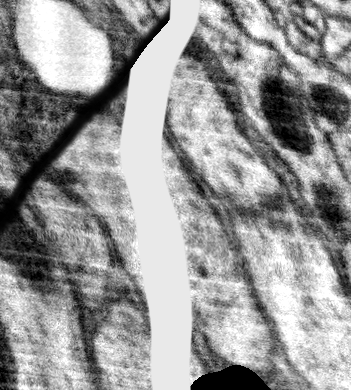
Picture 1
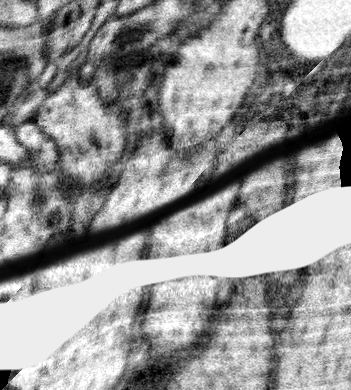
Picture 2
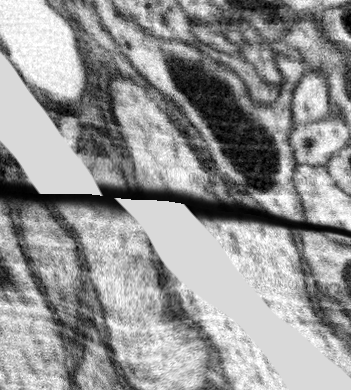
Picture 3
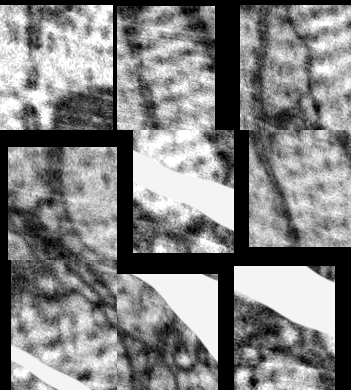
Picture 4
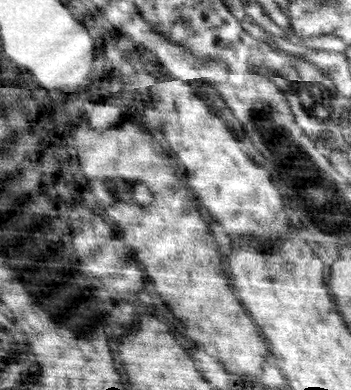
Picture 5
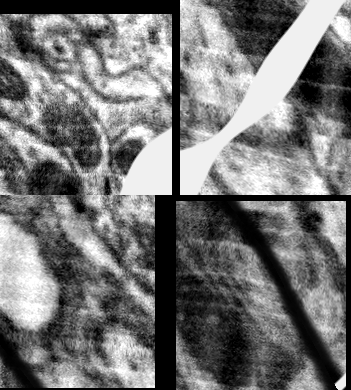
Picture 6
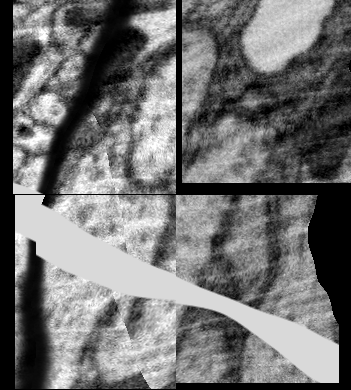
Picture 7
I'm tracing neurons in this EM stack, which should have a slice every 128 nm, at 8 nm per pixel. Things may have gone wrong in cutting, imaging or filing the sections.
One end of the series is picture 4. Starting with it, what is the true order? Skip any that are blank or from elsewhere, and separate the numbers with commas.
4, 2, 7, 3, 1, 5, 6

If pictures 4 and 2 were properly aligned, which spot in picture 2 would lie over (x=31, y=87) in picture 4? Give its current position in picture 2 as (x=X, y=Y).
(x=56, y=366)

